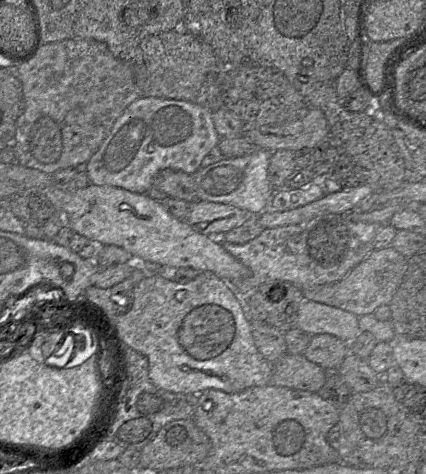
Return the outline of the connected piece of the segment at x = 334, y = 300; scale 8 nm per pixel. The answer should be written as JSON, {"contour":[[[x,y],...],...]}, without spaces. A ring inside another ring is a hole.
{"contour":[[[392,246],[373,250],[340,281],[313,289],[302,289],[304,299],[340,308],[362,317],[373,313],[380,306],[390,304],[406,270],[407,258]]]}

